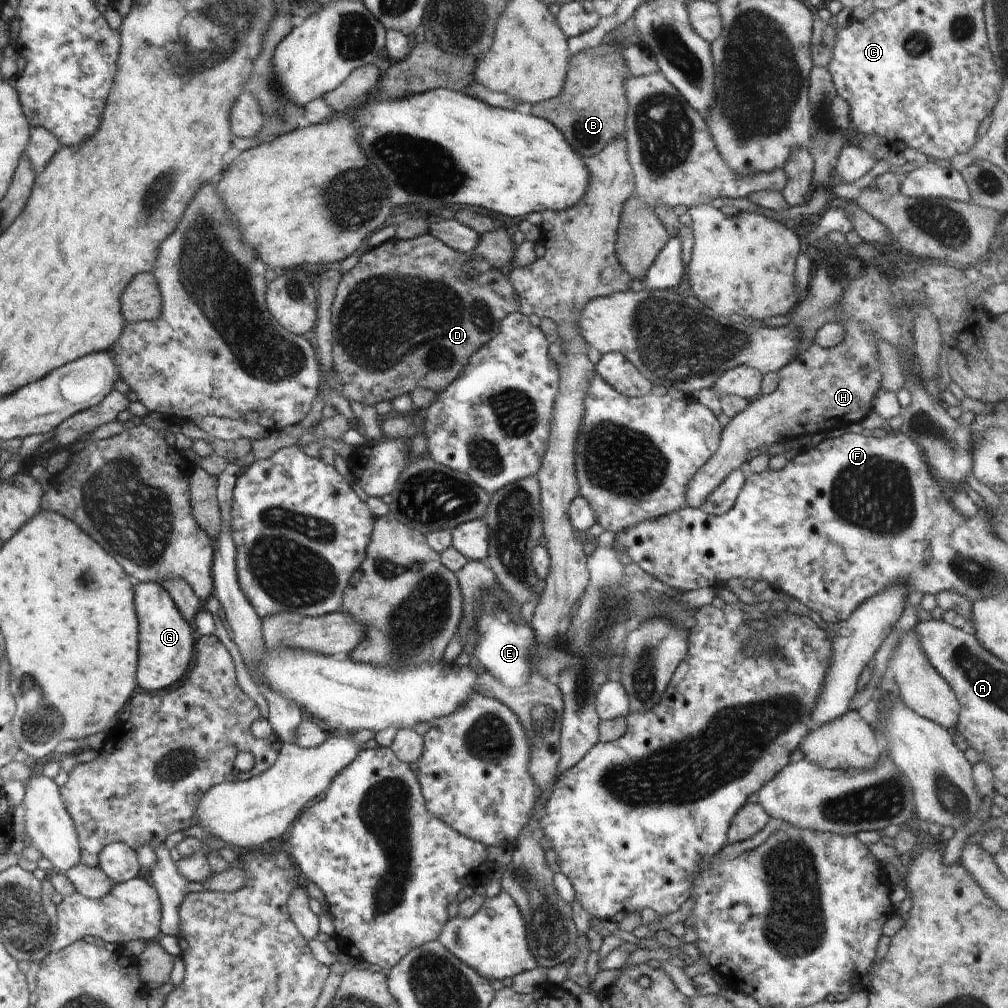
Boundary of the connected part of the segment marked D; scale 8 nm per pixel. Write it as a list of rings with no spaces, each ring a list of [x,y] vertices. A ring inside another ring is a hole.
[[[430,233],[417,236],[410,240],[400,240],[392,238],[382,243],[378,248],[372,247],[360,262],[351,270],[342,275],[340,283],[337,285],[336,296],[330,307],[332,321],[333,338],[333,372],[339,383],[339,394],[348,402],[357,400],[366,406],[374,406],[383,400],[392,401],[398,395],[412,392],[416,387],[430,388],[432,392],[441,393],[453,380],[462,374],[464,367],[468,364],[471,354],[474,354],[480,347],[488,344],[501,329],[501,320],[510,313],[518,313],[521,307],[519,296],[514,290],[512,283],[504,277],[501,271],[491,268],[479,276],[471,276],[464,271],[464,264],[471,255],[454,250],[440,239]],[[432,342],[432,358],[428,358],[428,344]]]

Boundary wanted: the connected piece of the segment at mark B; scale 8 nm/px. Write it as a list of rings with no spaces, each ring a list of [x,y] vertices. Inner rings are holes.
[[[603,40],[593,49],[570,56],[560,94],[529,106],[529,114],[551,122],[578,156],[594,156],[626,130],[623,84],[631,73],[623,58],[624,48],[615,41]]]

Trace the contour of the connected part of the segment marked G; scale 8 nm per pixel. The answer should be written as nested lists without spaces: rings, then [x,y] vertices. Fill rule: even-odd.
[[[139,581],[134,587],[134,604],[139,613],[139,685],[147,692],[176,684],[192,660],[195,640],[192,628],[175,604],[171,593],[160,583]]]

